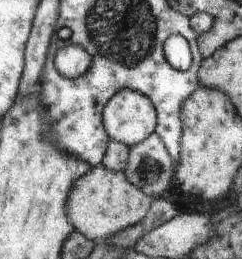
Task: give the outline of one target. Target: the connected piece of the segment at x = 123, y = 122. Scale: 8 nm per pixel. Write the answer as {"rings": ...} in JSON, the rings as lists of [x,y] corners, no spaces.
{"rings":[[[122,90],[105,110],[105,126],[112,141],[141,145],[157,133],[159,117],[154,102],[136,90]]]}

